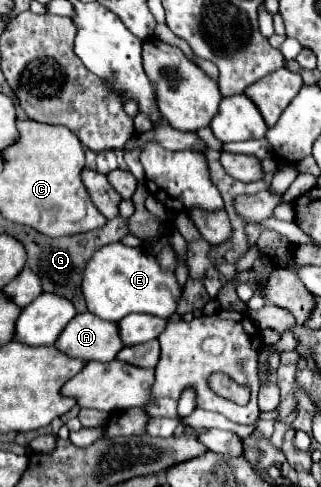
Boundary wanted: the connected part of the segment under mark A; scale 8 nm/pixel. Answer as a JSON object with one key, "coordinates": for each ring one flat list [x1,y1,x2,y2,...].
{"coordinates":[[89,312,77,314,65,330,59,334,55,348,71,358,111,362,115,354,123,348,117,326,109,324]]}

